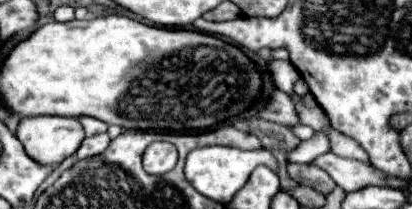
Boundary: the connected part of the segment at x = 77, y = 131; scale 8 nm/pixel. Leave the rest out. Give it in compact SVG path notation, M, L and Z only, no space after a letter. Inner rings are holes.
M31 116L17 126L17 138L39 164L59 164L81 146L85 132L77 118Z

